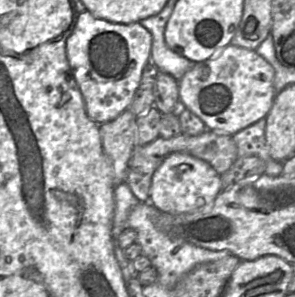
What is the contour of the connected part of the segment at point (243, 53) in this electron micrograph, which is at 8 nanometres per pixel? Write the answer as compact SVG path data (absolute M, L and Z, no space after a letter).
M229 44L182 76L179 80L179 107L197 115L207 129L234 135L266 118L276 96L274 77L272 65L255 50Z

